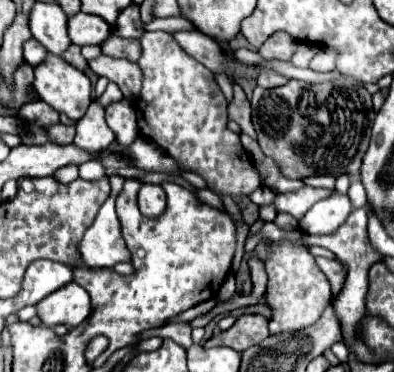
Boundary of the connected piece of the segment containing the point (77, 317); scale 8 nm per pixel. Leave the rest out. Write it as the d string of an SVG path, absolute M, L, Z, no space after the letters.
M70 282L68 286L40 300L36 304L36 310L38 318L50 328L58 324L74 328L92 312L92 304L90 294L80 284Z

